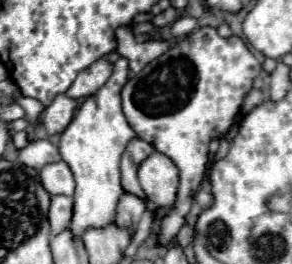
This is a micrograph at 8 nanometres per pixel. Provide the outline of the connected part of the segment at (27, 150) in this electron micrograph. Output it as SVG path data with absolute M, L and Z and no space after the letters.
M37 139L37 141L29 141L23 149L17 149L17 157L23 165L29 165L33 169L41 169L47 163L55 163L61 159L59 149L47 141L47 139Z

